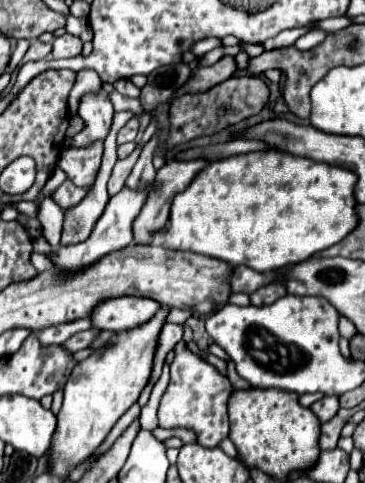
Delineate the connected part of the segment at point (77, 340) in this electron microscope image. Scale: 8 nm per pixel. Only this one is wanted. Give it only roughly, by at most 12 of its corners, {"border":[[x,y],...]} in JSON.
{"border":[[98,329],[72,335],[62,347],[70,353],[86,349],[96,337]]}

